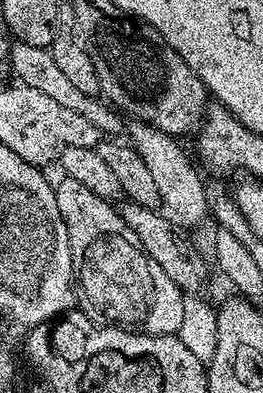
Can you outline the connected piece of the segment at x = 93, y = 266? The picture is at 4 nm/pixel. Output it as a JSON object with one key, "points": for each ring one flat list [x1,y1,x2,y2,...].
{"points":[[64,177,58,179,59,181,56,180,55,183,57,204,59,205,59,213,63,217,63,225,67,225,67,237,69,238,69,244,71,245,75,283,79,288,80,310,84,311,90,319,100,321,105,325,124,327,135,331,144,331,146,335,177,335,183,325,183,309,186,296,175,285,175,281,171,281,171,277,167,277,167,273,163,273,162,267,152,259,147,253,147,249,143,249,143,245,139,245,139,237,135,237,135,233,131,233,131,229,127,229,127,225,123,221,120,210,118,210,110,200,99,197,95,193,91,193,91,189,86,189,84,185,79,185,79,181,66,179]]}

